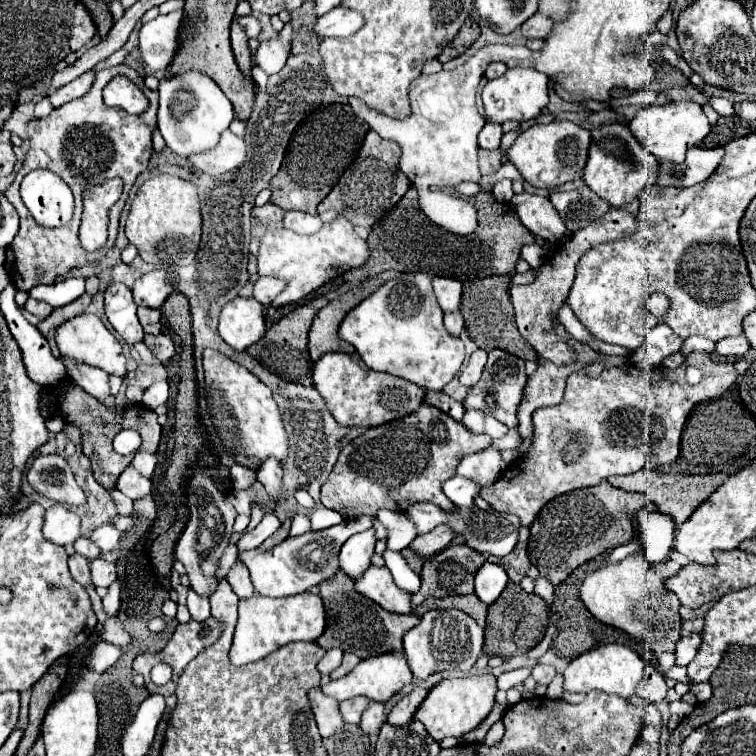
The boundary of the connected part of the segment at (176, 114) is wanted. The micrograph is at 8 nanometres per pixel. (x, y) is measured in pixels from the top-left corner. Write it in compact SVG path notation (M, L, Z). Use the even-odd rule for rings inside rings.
M188 72L172 76L160 82L160 108L158 108L158 130L166 140L166 146L180 158L190 158L216 146L220 134L234 120L232 104L216 86L216 82L200 72Z

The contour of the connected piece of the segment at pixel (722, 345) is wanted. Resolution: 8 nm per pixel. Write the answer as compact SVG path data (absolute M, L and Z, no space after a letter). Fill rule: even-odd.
M736 336L736 338L722 338L716 342L716 352L720 356L738 356L742 358L750 350L750 342L746 336Z

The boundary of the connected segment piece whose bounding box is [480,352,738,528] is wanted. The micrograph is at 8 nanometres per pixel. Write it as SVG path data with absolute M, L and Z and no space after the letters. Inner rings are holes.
M704 352L690 354L686 362L676 370L670 370L670 368L640 370L638 366L624 364L620 368L604 370L594 380L586 378L584 374L570 374L562 402L558 406L538 408L534 412L534 444L530 454L522 458L522 462L518 462L518 474L514 478L502 476L496 484L486 488L480 496L490 504L492 510L516 514L520 518L520 524L530 528L530 524L536 520L542 506L564 492L596 486L614 474L638 472L648 462L656 466L670 464L678 458L682 428L692 408L704 400L722 396L736 382L736 378L738 374L730 362L716 362L710 358L710 354L704 354ZM688 366L696 366L702 370L702 380L696 386L686 382Z

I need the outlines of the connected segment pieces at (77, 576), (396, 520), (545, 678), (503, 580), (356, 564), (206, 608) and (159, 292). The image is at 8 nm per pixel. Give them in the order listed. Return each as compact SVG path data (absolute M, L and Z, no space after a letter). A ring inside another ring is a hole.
M72 556L68 558L68 566L70 566L70 574L72 578L82 584L82 586L92 586L92 578L90 578L90 568L88 568L88 560L84 560L82 556Z
M380 510L376 514L376 518L388 526L390 538L386 542L388 550L394 552L402 552L404 548L408 548L408 544L416 538L416 528L412 526L412 522L406 518L404 512L390 512L390 510Z
M538 664L534 670L532 670L532 678L538 682L538 684L544 684L548 686L556 676L556 670L552 666L546 666L546 664Z
M486 562L478 572L476 572L476 596L484 604L496 602L496 598L502 594L502 590L508 584L508 576L502 566Z
M366 530L360 534L354 534L346 540L346 544L340 550L340 570L348 574L348 578L360 578L364 570L370 566L370 558L374 554L374 530Z
M188 590L186 606L188 606L190 614L192 614L192 620L204 622L210 616L210 602L208 602L208 598L200 598L194 590Z
M152 270L144 276L140 276L132 286L134 302L138 306L148 306L148 308L154 308L154 310L160 310L164 300L172 292L174 292L174 286L170 284L164 270Z

